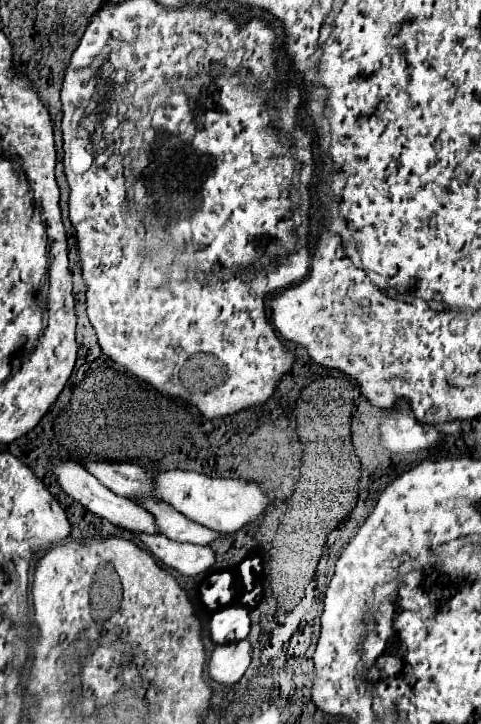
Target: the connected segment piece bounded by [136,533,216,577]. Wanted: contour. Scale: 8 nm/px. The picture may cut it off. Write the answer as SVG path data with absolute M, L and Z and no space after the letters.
M136 533L136 535L142 543L148 545L148 549L152 551L152 555L156 559L160 559L166 567L176 569L178 573L188 575L188 577L208 571L216 561L214 551L210 547L172 541L160 533L154 533L154 535Z

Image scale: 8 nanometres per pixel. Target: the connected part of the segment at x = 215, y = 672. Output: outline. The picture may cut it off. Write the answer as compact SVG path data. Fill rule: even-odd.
M244 639L232 645L218 645L210 657L208 671L214 681L234 685L240 681L248 665L250 665L250 643Z

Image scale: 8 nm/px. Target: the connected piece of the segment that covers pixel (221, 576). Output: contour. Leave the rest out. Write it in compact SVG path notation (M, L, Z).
M230 571L210 573L200 587L200 601L210 611L226 607L234 599L236 599L236 581L234 581L234 575Z

